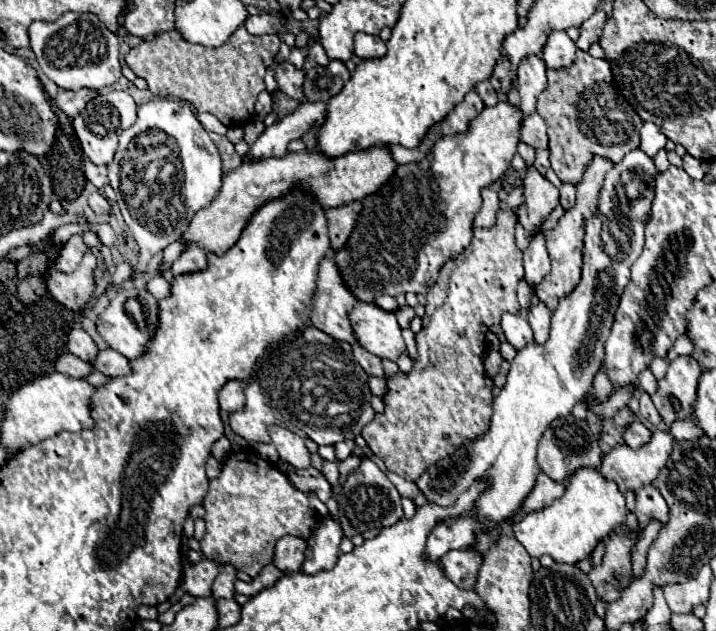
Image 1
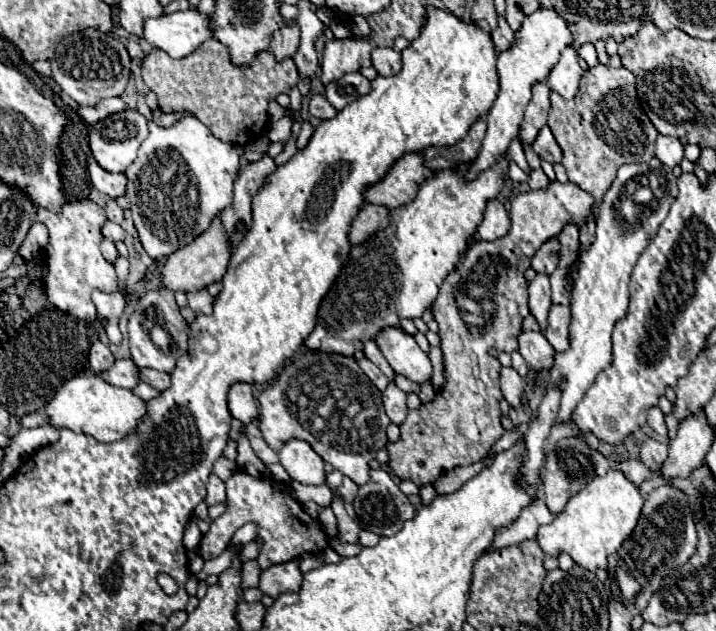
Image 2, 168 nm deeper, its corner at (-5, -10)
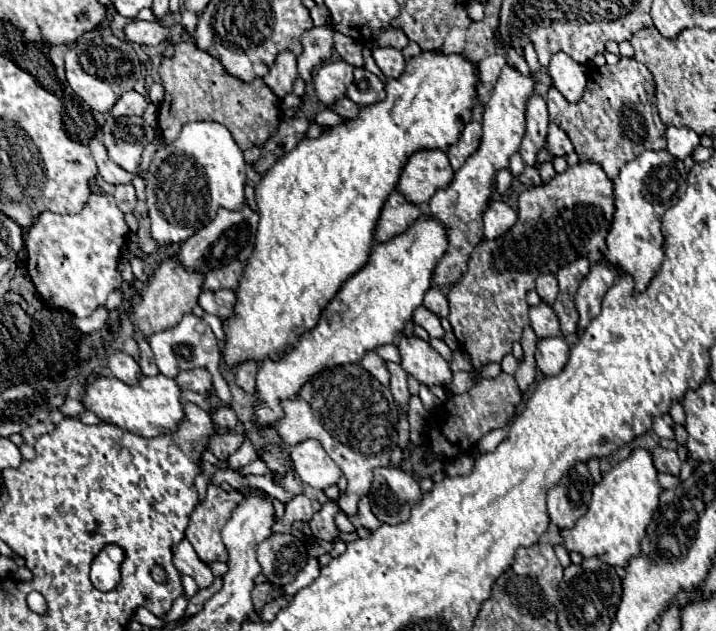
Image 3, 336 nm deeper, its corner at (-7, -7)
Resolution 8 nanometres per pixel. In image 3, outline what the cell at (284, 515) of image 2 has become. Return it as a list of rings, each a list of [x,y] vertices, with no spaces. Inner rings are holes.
[[[220,487],[219,503],[199,503],[191,513],[185,537],[191,541],[203,563],[225,561],[225,545],[221,541],[221,529],[231,519],[231,513],[244,496],[239,490],[226,492]]]

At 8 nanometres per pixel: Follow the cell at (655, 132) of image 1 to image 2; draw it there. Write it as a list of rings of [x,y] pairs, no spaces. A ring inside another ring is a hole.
[[[659,134],[655,156],[657,156],[663,164],[667,164],[667,166],[671,166],[671,168],[677,166],[677,164],[681,164],[681,160],[683,160],[683,150],[685,150],[685,146],[683,146],[677,138]]]

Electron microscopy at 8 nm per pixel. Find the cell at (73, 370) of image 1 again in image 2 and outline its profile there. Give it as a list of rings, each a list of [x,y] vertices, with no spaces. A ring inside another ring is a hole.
[[[121,358],[113,364],[111,370],[107,370],[105,374],[101,374],[101,378],[113,386],[121,386],[121,388],[135,388],[141,380],[137,378],[137,370],[139,366],[131,360],[131,358]]]

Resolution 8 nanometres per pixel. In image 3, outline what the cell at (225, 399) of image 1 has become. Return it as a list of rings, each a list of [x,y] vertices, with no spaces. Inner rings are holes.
[[[247,361],[247,363],[241,363],[235,373],[237,373],[237,379],[235,383],[245,391],[245,393],[255,393],[255,377],[257,377],[257,371],[259,371],[259,365],[253,363],[253,361]]]

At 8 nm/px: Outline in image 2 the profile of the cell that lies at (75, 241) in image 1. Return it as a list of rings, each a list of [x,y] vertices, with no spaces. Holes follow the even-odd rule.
[[[81,200],[75,204],[67,204],[59,214],[47,208],[37,208],[35,222],[45,224],[49,230],[49,244],[45,248],[47,276],[43,284],[47,300],[59,310],[65,310],[67,314],[79,320],[93,322],[97,318],[97,310],[91,300],[91,292],[93,290],[101,290],[101,292],[117,290],[115,268],[103,258],[99,250],[101,240],[105,240],[105,236],[101,234],[101,228],[107,222],[105,208],[93,200]]]

